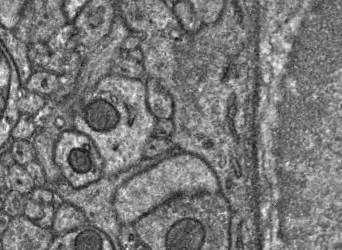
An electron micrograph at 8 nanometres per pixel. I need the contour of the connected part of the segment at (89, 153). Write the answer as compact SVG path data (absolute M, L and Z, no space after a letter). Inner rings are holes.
M75 130L64 131L58 137L54 146L54 161L61 170L62 179L74 188L85 187L102 176L103 159L96 146L87 135Z

